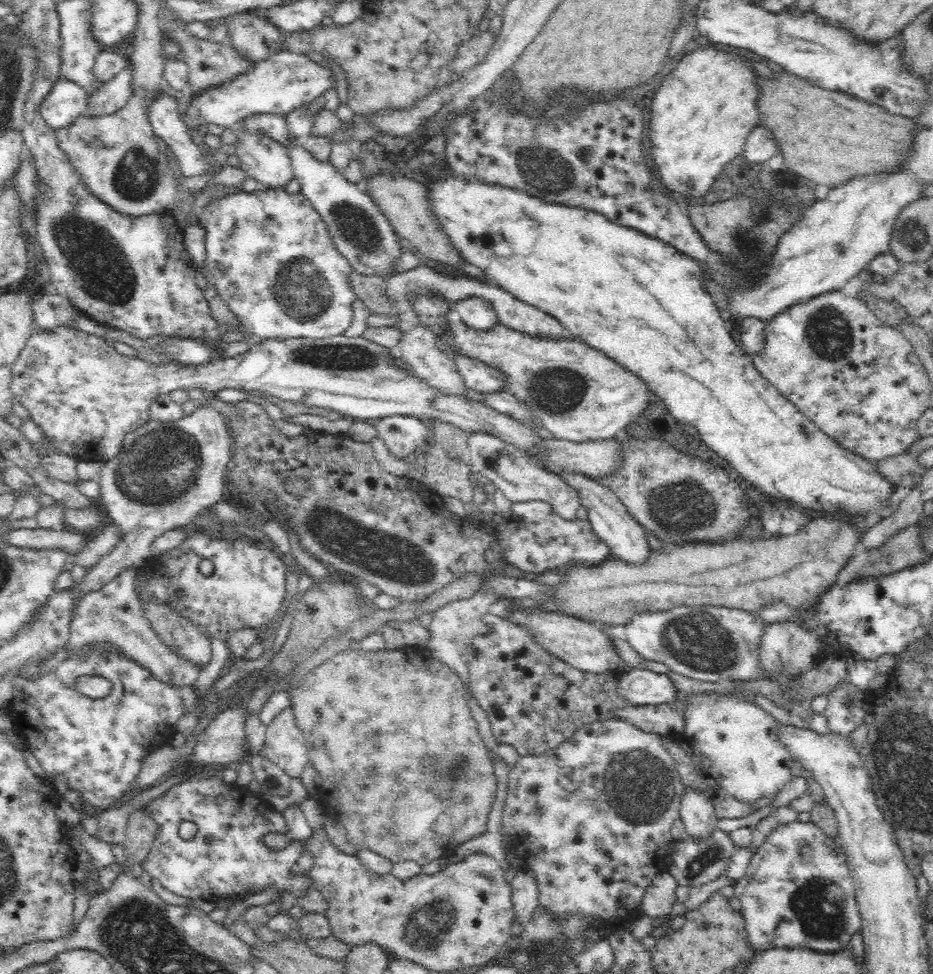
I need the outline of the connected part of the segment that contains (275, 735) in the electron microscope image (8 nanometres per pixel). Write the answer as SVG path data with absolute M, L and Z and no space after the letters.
M291 707L283 710L269 725L260 751L292 779L301 778L310 754L305 735L297 727Z

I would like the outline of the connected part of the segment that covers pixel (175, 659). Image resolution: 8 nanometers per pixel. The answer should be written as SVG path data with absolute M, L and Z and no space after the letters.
M130 569L115 576L97 591L83 592L75 583L70 588L66 588L65 592L72 595L71 635L66 648L68 658L83 655L82 650L89 643L109 641L117 643L122 652L132 661L146 667L158 682L174 689L194 685L199 670L186 659L180 659L176 653L168 650L152 631L148 620L142 617L142 605L138 600Z

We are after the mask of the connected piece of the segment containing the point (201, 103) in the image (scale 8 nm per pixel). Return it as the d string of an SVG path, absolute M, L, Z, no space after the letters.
M275 52L263 61L256 62L248 73L236 75L226 82L211 83L210 86L192 90L192 96L179 117L182 119L182 125L186 125L186 132L197 130L203 133L210 124L234 128L242 120L264 112L287 115L290 110L298 108L304 102L312 102L318 94L323 94L332 87L332 73L330 69L316 64L308 55Z

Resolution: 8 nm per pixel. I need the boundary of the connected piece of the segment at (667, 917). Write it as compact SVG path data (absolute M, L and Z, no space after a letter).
M668 873L658 874L648 886L643 896L642 914L647 914L650 918L658 920L658 930L662 932L662 937L670 936L672 931L672 907L677 901L676 888L678 882L674 876Z

